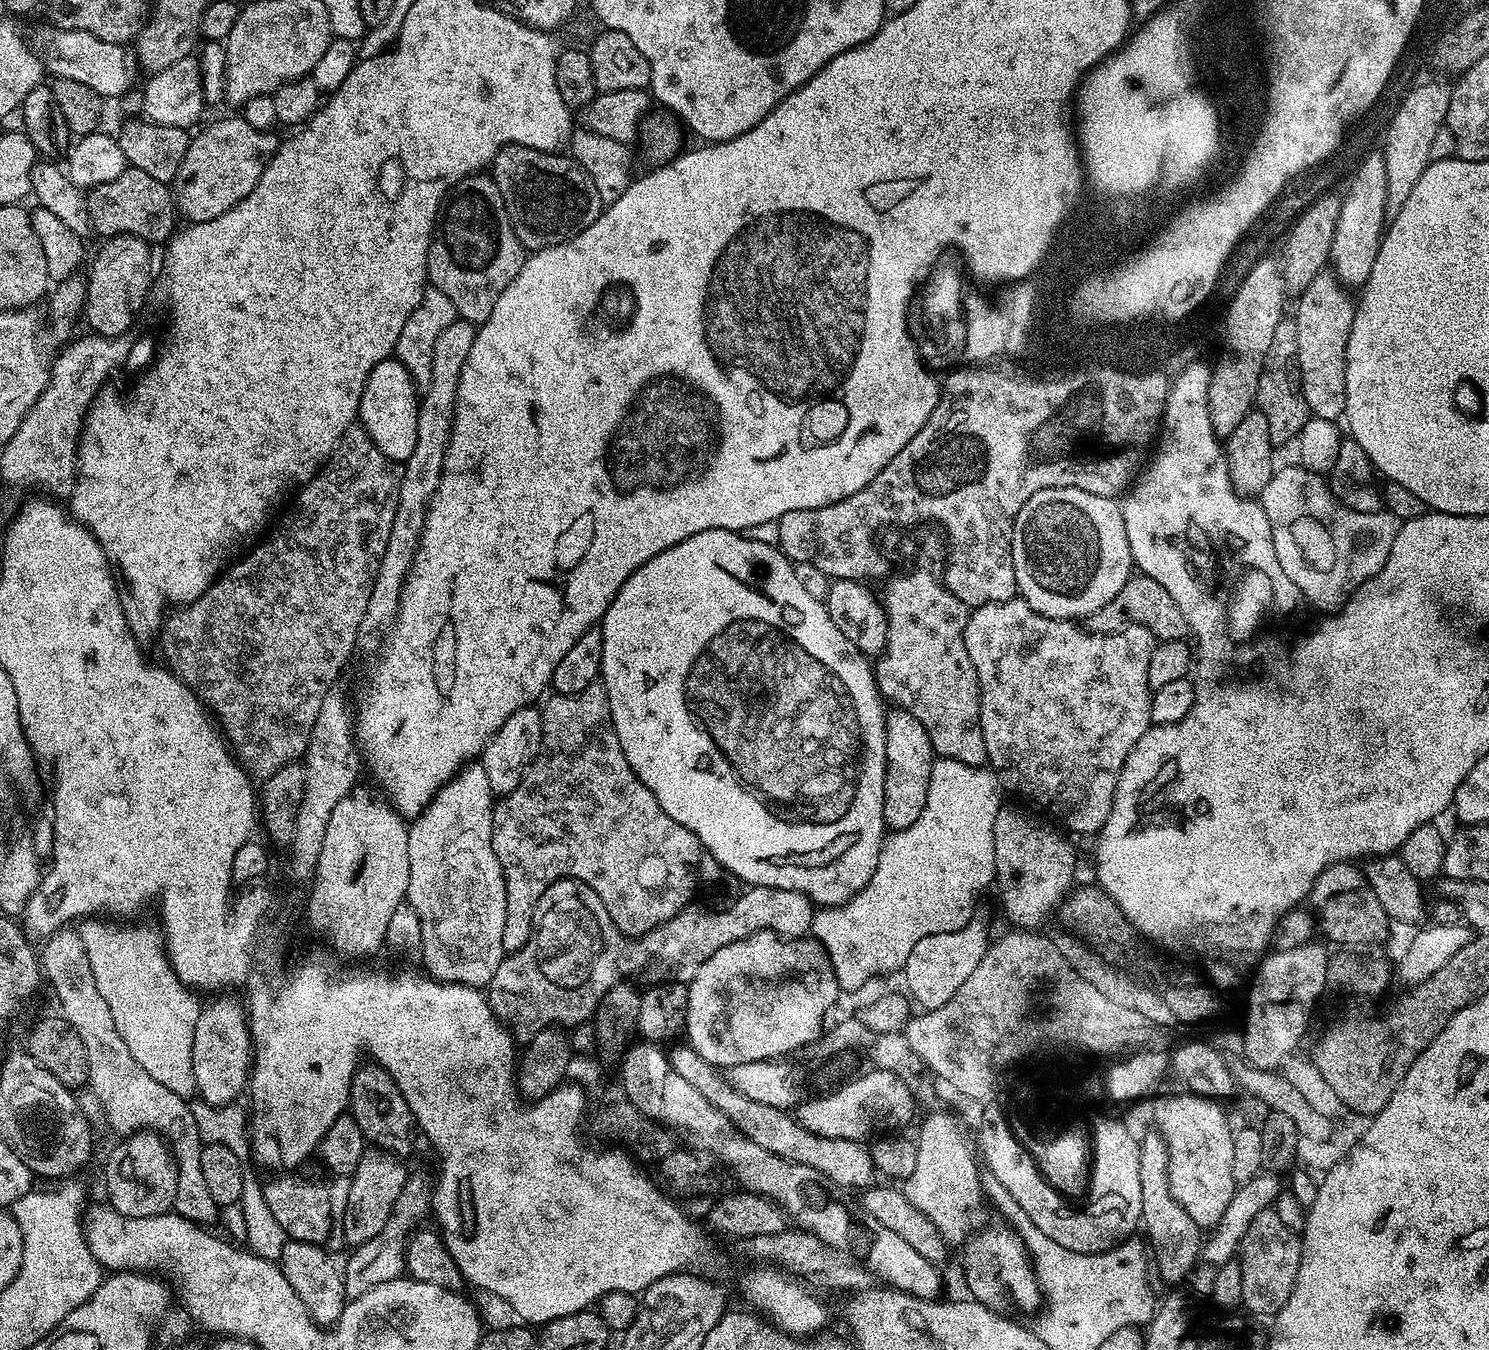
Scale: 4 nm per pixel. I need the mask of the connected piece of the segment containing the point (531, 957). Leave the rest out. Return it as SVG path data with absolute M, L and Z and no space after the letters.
M571 878L555 880L540 895L536 909L532 911L532 933L526 946L522 946L522 950L517 952L507 953L498 970L494 970L494 978L486 985L488 1005L491 1006L492 1013L517 1037L529 1038L535 1035L537 1029L545 1026L575 1026L591 1021L602 994L606 994L610 986L621 983L622 978L641 976L648 980L646 982L672 981L683 984L692 980L694 974L698 974L698 966L702 966L702 962L706 962L710 954L722 950L722 946L730 946L730 942L744 940L755 932L771 930L785 938L804 938L811 933L814 905L806 894L770 886L748 886L743 890L745 892L721 912L689 906L680 915L634 937L626 936L618 930L610 914L606 914L602 898L598 898L598 894L590 890L590 886Z

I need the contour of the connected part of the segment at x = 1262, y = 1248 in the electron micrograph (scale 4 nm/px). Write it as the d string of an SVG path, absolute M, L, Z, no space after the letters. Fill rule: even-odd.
M1275 1210L1258 1214L1254 1222L1250 1222L1250 1230L1246 1230L1240 1243L1238 1259L1242 1266L1243 1307L1249 1308L1252 1316L1275 1316L1286 1306L1286 1298L1290 1298L1290 1290L1296 1285L1303 1253L1301 1233L1285 1226Z

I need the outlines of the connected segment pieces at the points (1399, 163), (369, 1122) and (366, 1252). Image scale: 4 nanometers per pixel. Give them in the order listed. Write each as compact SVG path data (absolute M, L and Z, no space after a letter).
M1428 80L1417 88L1412 88L1404 96L1404 101L1396 108L1392 121L1388 124L1388 137L1382 140L1382 155L1386 162L1386 178L1388 179L1388 211L1394 214L1402 210L1402 202L1410 198L1410 190L1418 178L1422 178L1422 170L1430 163L1430 146L1434 143L1434 134L1445 127L1448 119L1448 107L1452 97L1452 88L1440 80Z
M375 1062L361 1063L352 1078L348 1102L350 1114L354 1122L358 1122L358 1130L362 1130L369 1145L385 1148L401 1158L407 1157L407 1152L412 1148L414 1133L412 1111L410 1106L406 1106L406 1098L402 1098L402 1090L398 1090L394 1078L390 1078L385 1068Z
M416 1174L409 1175L407 1182L398 1194L390 1218L370 1242L362 1242L351 1249L348 1261L342 1264L344 1277L344 1295L351 1298L366 1294L374 1286L382 1282L401 1279L405 1275L405 1243L414 1229L419 1225L419 1220L429 1215L430 1212L430 1184Z

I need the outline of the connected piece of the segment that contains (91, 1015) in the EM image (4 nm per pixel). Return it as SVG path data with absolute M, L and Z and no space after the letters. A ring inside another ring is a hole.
M72 926L60 927L38 948L39 965L43 979L52 987L60 1003L59 1015L70 1022L70 1026L74 1026L74 1034L78 1034L78 1038L82 1038L82 1046L86 1046L87 1087L92 1088L104 1111L105 1122L117 1132L117 1137L131 1136L133 1132L141 1130L156 1132L161 1136L176 1160L178 1184L175 1211L201 1226L211 1225L211 1220L218 1212L218 1205L214 1198L210 1198L210 1190L206 1190L206 1181L202 1179L202 1143L194 1114L191 1113L191 1103L173 1090L168 1090L153 1075L148 1074L137 1059L131 1057L129 1047L114 1026L106 998L98 994L94 974L90 971L90 958L86 958L86 946L82 946L79 931L75 927L68 928Z

